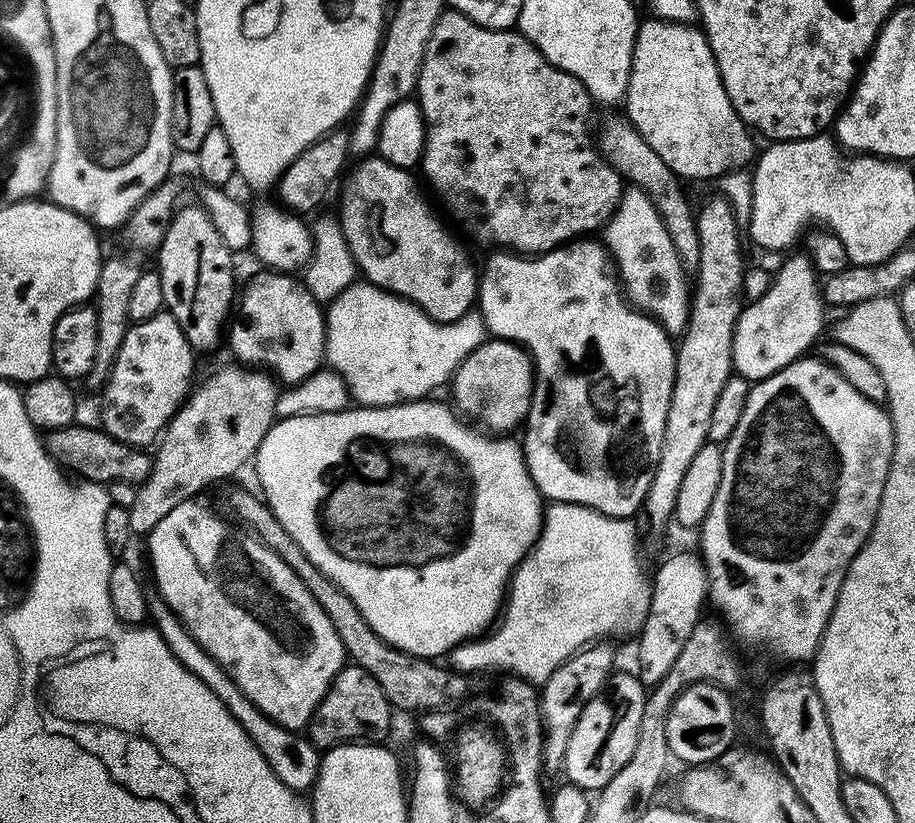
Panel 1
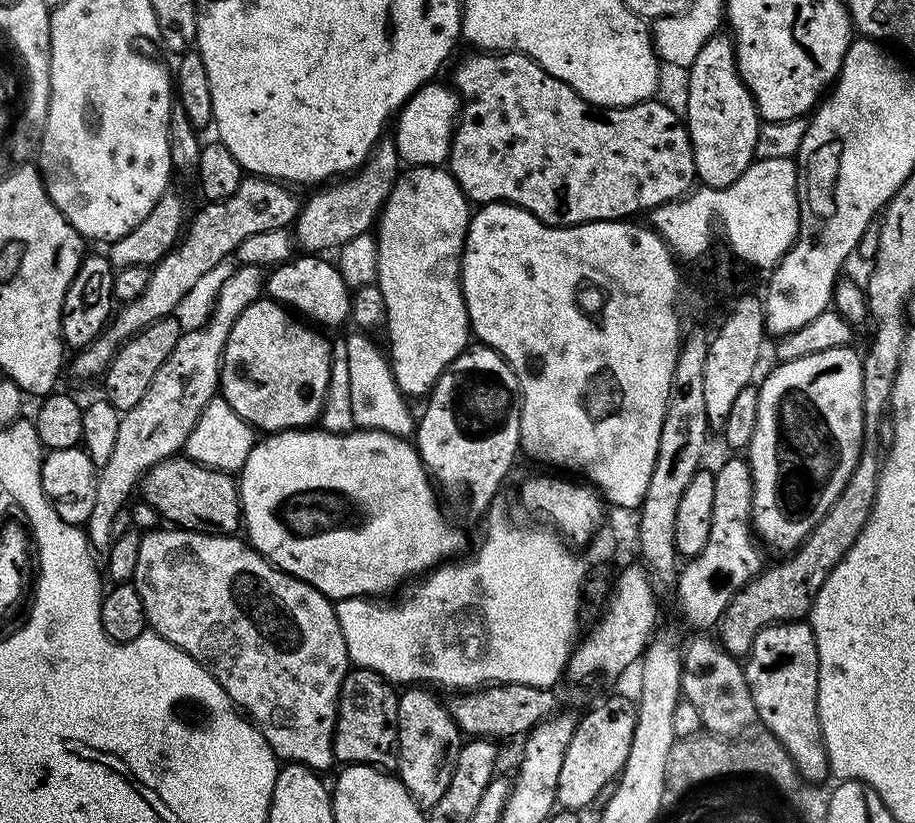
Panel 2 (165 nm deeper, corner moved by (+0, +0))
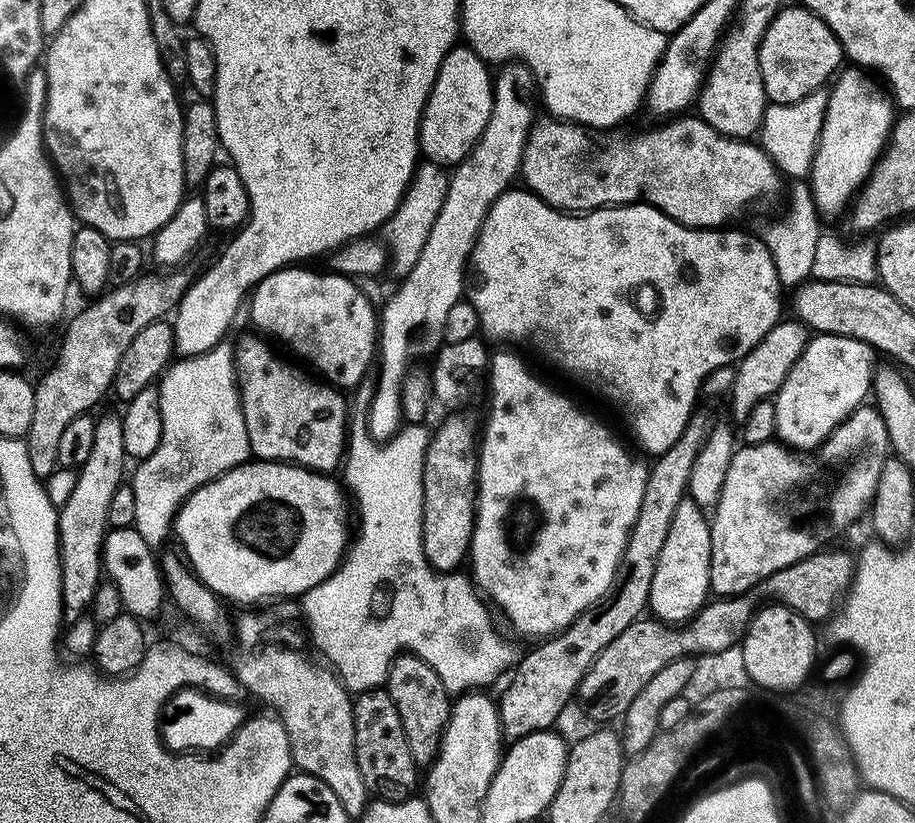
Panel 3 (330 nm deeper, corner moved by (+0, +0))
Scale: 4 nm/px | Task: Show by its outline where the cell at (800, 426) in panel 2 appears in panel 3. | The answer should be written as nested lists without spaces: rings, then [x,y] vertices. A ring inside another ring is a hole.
[[[813,335],[806,350],[802,350],[802,358],[794,362],[790,374],[786,374],[786,382],[776,391],[776,436],[793,450],[811,450],[828,439],[854,409],[869,399],[872,356],[874,349],[854,338]]]

